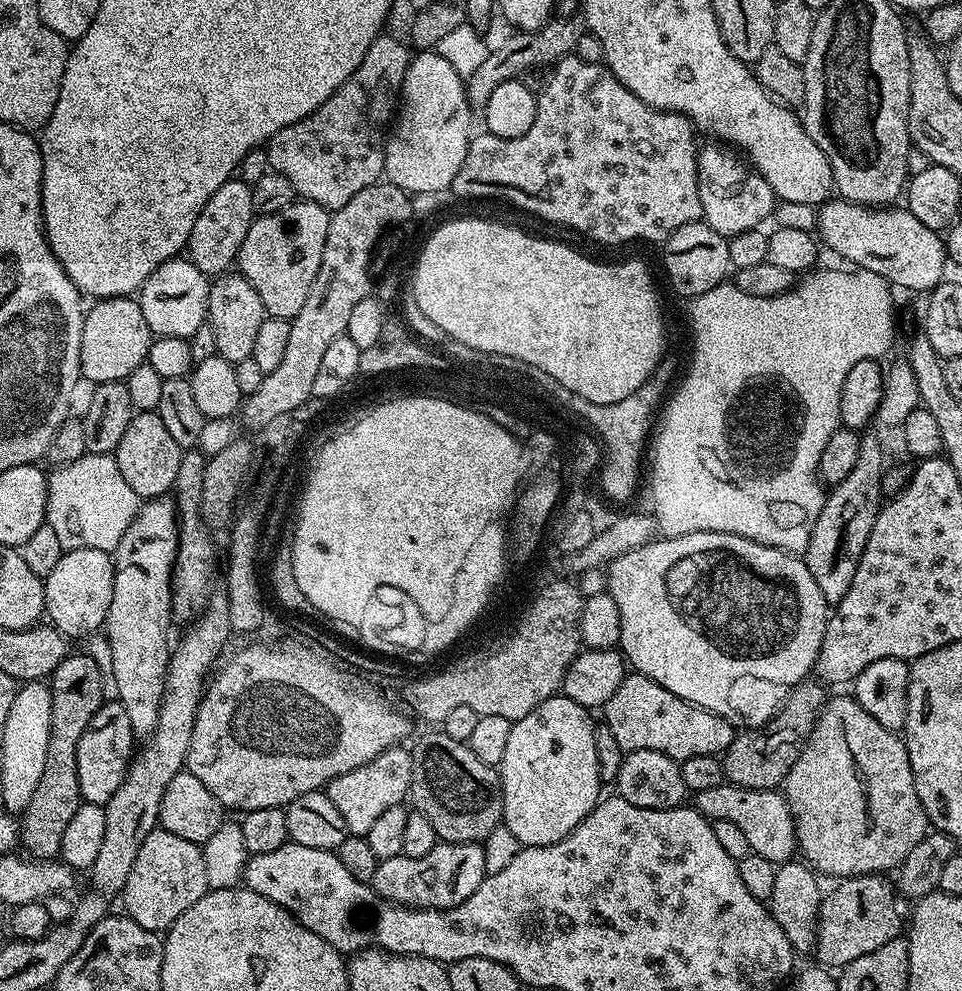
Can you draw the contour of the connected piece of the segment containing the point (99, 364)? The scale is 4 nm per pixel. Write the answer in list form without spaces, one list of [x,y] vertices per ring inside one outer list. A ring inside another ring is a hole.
[[[115,296],[97,299],[93,304],[96,305],[92,309],[89,307],[84,313],[84,325],[80,331],[80,370],[83,379],[92,380],[93,385],[127,381],[128,375],[147,361],[148,351],[154,339],[150,326],[146,326],[140,301],[127,296]]]

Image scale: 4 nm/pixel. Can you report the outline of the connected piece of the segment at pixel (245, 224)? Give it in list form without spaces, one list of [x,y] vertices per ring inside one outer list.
[[[233,178],[227,180],[202,206],[202,214],[198,214],[198,222],[194,222],[194,230],[190,230],[187,259],[192,261],[204,275],[215,278],[229,271],[228,267],[236,264],[236,255],[240,252],[242,238],[246,238],[246,230],[250,230],[254,219],[252,207],[252,190],[245,180]]]

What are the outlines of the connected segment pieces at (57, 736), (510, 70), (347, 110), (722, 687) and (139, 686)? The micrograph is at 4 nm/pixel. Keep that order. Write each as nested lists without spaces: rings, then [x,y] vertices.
[[[68,655],[52,672],[50,687],[53,722],[45,772],[19,823],[19,843],[33,860],[55,860],[59,857],[62,834],[66,834],[66,826],[82,803],[78,786],[78,744],[82,742],[82,736],[86,734],[98,710],[106,702],[104,680],[100,677],[100,668],[92,656]]]
[[[549,19],[538,30],[533,32],[520,32],[512,34],[508,41],[501,46],[500,49],[489,51],[488,57],[482,62],[482,66],[478,66],[478,70],[466,80],[466,95],[472,106],[482,106],[488,100],[490,94],[494,90],[494,86],[498,86],[498,82],[503,80],[515,80],[523,77],[527,68],[532,68],[535,64],[545,64],[551,66],[563,56],[575,53],[576,48],[580,44],[580,39],[586,36],[586,25],[583,19],[576,20],[556,20]]]
[[[377,35],[366,50],[358,70],[342,85],[316,112],[311,112],[298,123],[278,130],[266,145],[269,169],[286,178],[290,178],[290,186],[294,186],[297,197],[313,200],[323,208],[335,210],[346,206],[358,190],[366,190],[366,186],[377,183],[384,173],[384,149],[386,129],[393,123],[394,113],[398,107],[403,78],[410,61],[409,45],[395,40],[392,36]]]
[[[691,532],[681,536],[653,538],[646,546],[638,546],[638,550],[630,550],[617,557],[607,565],[606,571],[607,593],[614,598],[622,618],[622,634],[618,648],[624,653],[624,659],[630,665],[631,671],[658,682],[658,686],[670,690],[670,694],[678,694],[678,698],[686,702],[697,704],[699,708],[718,714],[737,729],[763,728],[779,712],[780,707],[791,694],[792,687],[809,679],[810,673],[815,669],[822,638],[826,634],[830,606],[818,582],[814,582],[814,574],[810,574],[803,559],[795,552],[788,552],[785,548],[775,548],[762,542],[754,542],[750,538],[729,532]]]
[[[167,495],[148,498],[143,501],[139,514],[136,515],[136,521],[130,526],[130,530],[122,536],[122,542],[118,544],[114,553],[114,563],[116,573],[114,574],[114,598],[110,602],[108,617],[104,619],[103,635],[108,635],[108,652],[112,655],[112,680],[116,683],[116,692],[118,702],[126,710],[130,718],[132,735],[137,741],[147,741],[154,734],[158,726],[158,714],[160,713],[160,703],[164,697],[164,680],[168,676],[168,661],[170,659],[170,646],[168,650],[168,624],[171,623],[172,617],[172,570],[176,563],[176,546],[179,539],[178,513],[176,511],[175,499]]]

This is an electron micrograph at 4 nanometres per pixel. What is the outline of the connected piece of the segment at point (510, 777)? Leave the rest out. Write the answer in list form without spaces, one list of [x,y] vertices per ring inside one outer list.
[[[557,694],[541,702],[525,717],[513,723],[506,755],[502,758],[498,771],[500,789],[504,795],[502,824],[510,830],[510,834],[514,834],[514,838],[518,838],[521,846],[537,848],[564,840],[591,814],[601,799],[598,754],[594,746],[596,724],[588,716],[591,716],[589,709],[568,696]]]

